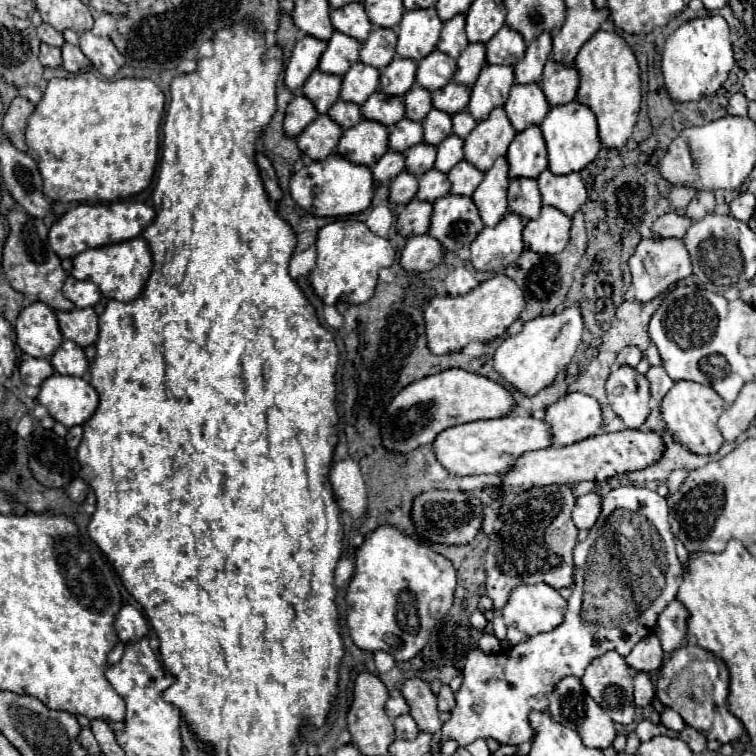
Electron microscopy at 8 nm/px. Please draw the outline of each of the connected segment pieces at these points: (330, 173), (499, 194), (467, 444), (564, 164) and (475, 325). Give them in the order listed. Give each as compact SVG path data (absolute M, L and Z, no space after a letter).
M331 155L325 161L309 163L297 171L291 177L289 191L295 203L307 213L313 213L317 217L345 217L363 213L371 205L375 183L369 167L349 163L341 155Z
M499 157L495 165L485 173L485 179L473 193L473 203L487 227L495 227L507 213L507 187L509 187L507 159Z
M499 417L499 419L489 419L487 423L483 421L473 421L473 423L467 423L467 425L455 425L451 429L445 429L437 435L437 439L431 443L433 445L433 453L435 453L435 459L451 473L451 475L479 475L479 473L505 473L507 469L511 469L511 465L515 465L515 457L523 455L525 451L531 451L531 449L543 449L543 447L549 447L551 445L551 435L547 433L547 423L545 421L539 421L539 419L533 419L533 417Z
M577 101L553 107L545 121L539 125L545 145L547 145L547 159L549 159L549 171L555 175L567 175L567 173L579 173L585 169L591 161L595 161L601 143L597 135L597 119L591 109L585 105L579 105Z
M495 275L489 281L483 281L479 287L469 291L467 295L445 295L433 297L425 307L425 333L427 333L427 347L433 355L447 355L461 351L471 341L487 343L505 335L507 327L519 319L519 313L525 307L523 291L505 275Z

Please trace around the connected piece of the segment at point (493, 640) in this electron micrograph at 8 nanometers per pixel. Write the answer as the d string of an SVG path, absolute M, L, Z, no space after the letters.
M483 635L479 639L479 649L483 653L499 653L501 651L501 643L499 643L499 639L495 635Z

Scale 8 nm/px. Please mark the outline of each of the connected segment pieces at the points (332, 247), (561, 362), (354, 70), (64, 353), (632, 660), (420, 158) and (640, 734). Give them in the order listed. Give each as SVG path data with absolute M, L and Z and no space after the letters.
M333 221L319 229L317 235L317 263L307 281L325 305L335 303L365 303L377 285L377 273L381 267L391 267L395 261L393 245L373 235L361 221Z
M577 305L565 307L557 315L553 313L547 317L537 317L533 321L527 321L521 333L517 333L515 337L507 337L501 343L501 347L493 355L493 367L519 393L527 397L537 395L541 389L549 387L557 377L557 373L565 371L565 367L571 363L575 349L581 343L581 333L583 333L583 319L581 309Z
M355 63L343 77L343 87L341 87L341 99L351 101L355 105L363 105L363 101L375 93L379 85L379 71L371 69L369 65Z
M63 341L59 345L59 349L51 357L51 365L53 365L53 369L57 373L75 375L75 377L81 377L89 369L89 363L87 363L87 357L83 353L83 347L79 347L73 341Z
M647 635L645 639L641 639L625 657L625 661L635 671L645 671L645 673L657 671L663 663L663 649L657 635Z
M415 145L411 149L407 149L407 155L405 155L405 169L409 173L413 173L415 177L423 175L425 171L429 171L435 163L435 147L433 145Z
M641 721L636 728L636 735L641 742L649 741L655 735L667 735L667 737L679 737L677 731L665 729L663 725L653 725L651 721Z

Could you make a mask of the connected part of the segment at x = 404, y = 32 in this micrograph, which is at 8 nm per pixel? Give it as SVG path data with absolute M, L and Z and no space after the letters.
M435 9L407 11L397 25L397 55L413 61L421 61L435 51L441 35L441 19Z

